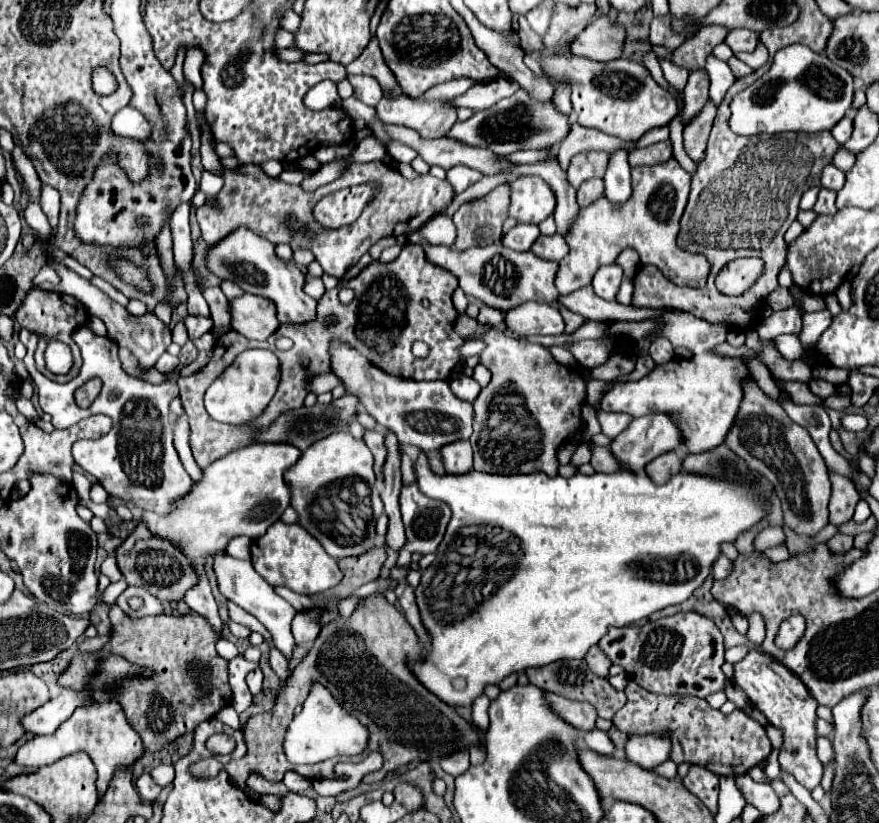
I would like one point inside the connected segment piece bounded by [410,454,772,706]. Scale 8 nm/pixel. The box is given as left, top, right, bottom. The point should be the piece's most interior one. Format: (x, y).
(532, 569)

